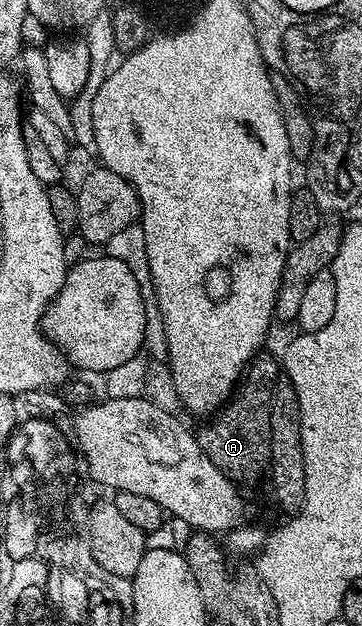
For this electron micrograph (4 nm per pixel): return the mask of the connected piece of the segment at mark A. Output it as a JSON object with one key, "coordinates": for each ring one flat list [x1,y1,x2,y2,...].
{"coordinates":[[267,350,260,351,247,363,247,368,239,377,239,383,231,393,230,400,197,428,199,445,205,458,209,458,209,462,213,462,217,470,224,472,233,481,255,480,262,472,264,475,268,471,271,462,269,414,273,386,279,379,280,361,276,357,274,360]]}

